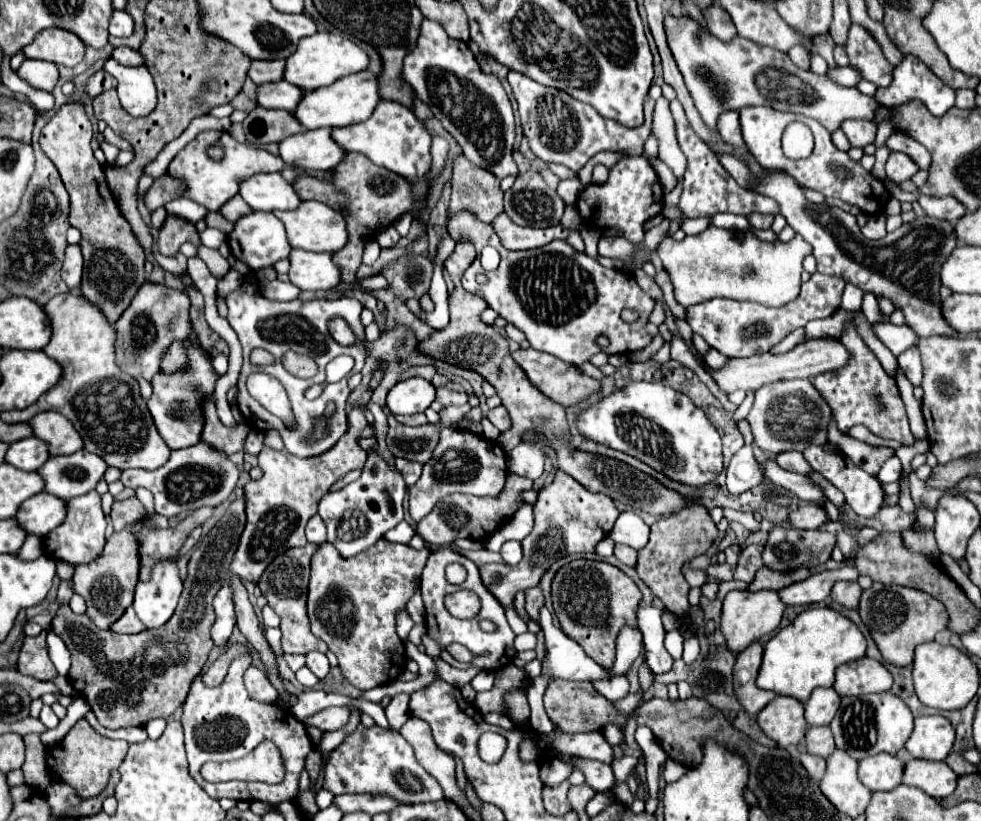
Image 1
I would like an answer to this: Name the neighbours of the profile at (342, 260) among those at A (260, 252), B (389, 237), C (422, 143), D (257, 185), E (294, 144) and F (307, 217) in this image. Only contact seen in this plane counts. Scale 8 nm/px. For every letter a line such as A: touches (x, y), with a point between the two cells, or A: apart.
A: apart
B: touches (382, 229)
C: touches (389, 170)
D: touches (296, 193)
E: touches (338, 164)
F: touches (336, 211)

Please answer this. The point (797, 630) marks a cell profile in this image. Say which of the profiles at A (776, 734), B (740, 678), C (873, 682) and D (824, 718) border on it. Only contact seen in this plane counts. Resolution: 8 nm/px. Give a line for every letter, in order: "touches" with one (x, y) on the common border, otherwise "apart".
A: touches (790, 697)
B: touches (757, 675)
C: touches (845, 663)
D: touches (815, 689)

